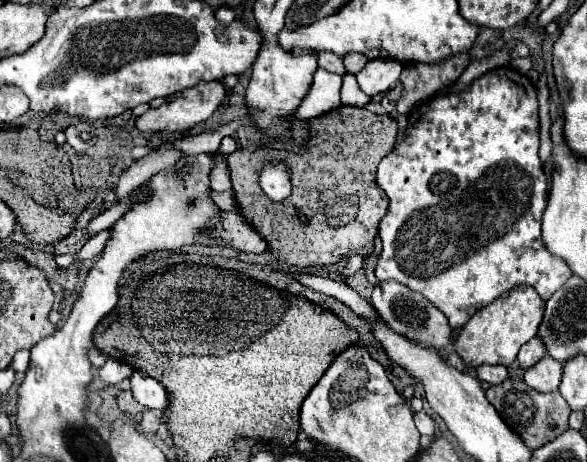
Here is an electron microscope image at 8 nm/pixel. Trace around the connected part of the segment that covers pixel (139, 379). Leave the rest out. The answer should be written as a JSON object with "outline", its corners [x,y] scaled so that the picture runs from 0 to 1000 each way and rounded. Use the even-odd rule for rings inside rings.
{"outline":[[[227,805],[223,814],[223,844],[227,857],[237,874],[244,874],[247,883],[261,883],[261,887],[284,887],[288,879],[288,848],[284,840],[267,827],[264,818],[254,818],[244,805]]]}

